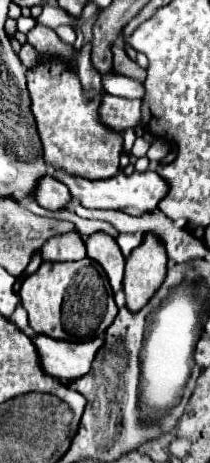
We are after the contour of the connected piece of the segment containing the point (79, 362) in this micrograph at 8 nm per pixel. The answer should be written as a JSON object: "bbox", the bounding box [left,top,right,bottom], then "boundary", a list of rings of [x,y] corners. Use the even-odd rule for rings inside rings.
{"bbox":[32,334,102,382],"boundary":[[[46,334],[32,336],[36,352],[40,356],[40,366],[48,376],[62,382],[72,382],[90,370],[90,364],[102,346],[102,338],[86,342],[66,342],[56,340]]]}

